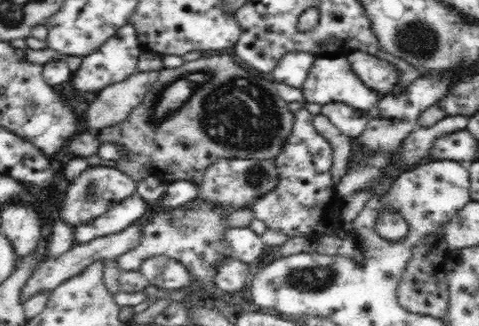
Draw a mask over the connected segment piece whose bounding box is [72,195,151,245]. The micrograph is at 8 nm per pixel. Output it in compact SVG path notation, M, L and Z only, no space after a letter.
M132 195L129 199L115 204L102 216L94 218L92 222L72 226L74 244L84 244L98 237L116 234L150 212L151 209L140 196Z

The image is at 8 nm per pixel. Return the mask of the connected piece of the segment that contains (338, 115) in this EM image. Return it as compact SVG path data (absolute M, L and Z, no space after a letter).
M332 101L321 107L323 116L326 116L334 127L355 139L361 132L366 130L368 114L366 111L348 106L342 102Z

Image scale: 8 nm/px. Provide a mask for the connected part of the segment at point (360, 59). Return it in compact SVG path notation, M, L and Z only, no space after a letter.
M361 51L350 53L346 58L351 71L367 88L382 93L384 96L389 95L395 88L399 72L394 62L381 60Z

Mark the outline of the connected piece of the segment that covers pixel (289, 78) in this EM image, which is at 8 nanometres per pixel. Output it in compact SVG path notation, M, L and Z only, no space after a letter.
M290 52L282 56L271 73L273 80L292 88L302 89L316 56L308 52Z

